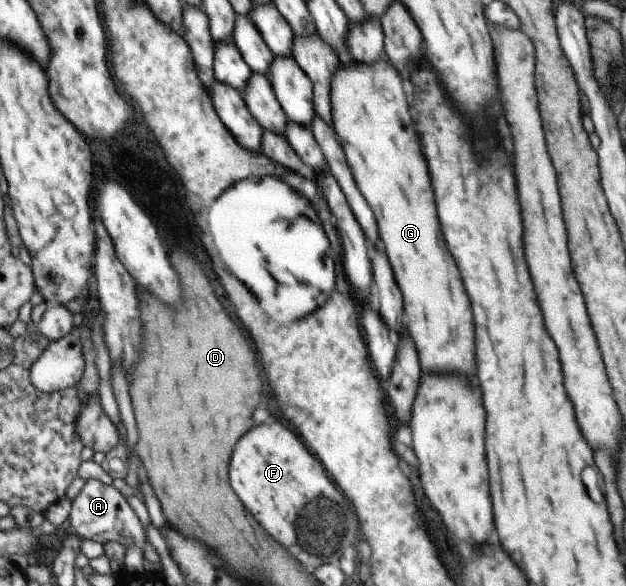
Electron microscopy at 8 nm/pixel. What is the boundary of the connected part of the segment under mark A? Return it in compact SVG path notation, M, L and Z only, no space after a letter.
M98 479L87 480L71 503L71 512L68 517L71 530L75 531L82 539L93 540L102 545L117 542L126 545L126 547L138 546L143 551L146 541L149 540L138 513L132 509L130 504L116 487L106 485Z

